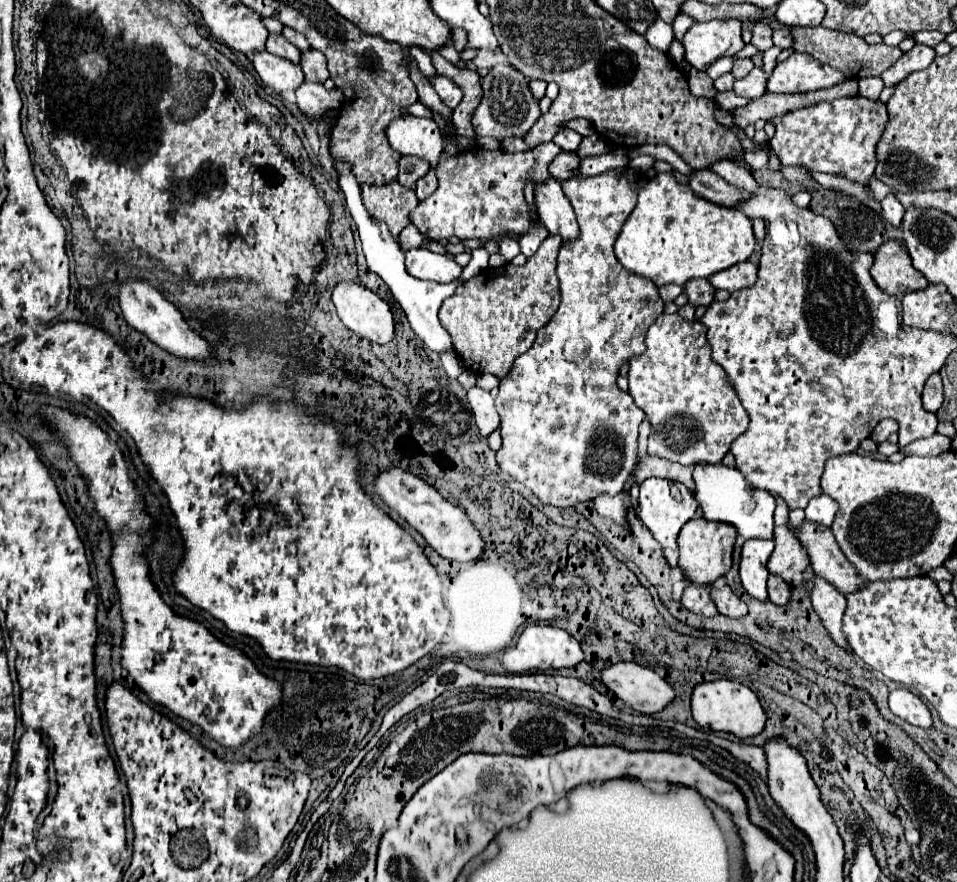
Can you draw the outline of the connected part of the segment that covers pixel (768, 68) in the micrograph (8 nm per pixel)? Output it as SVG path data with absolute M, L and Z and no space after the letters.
M773 46L763 54L763 70L765 72L765 78L769 78L770 74L777 64L776 59L781 52L781 48Z

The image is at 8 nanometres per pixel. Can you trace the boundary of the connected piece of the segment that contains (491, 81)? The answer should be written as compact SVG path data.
M499 64L489 70L489 74L483 78L483 100L473 114L473 128L477 136L491 136L497 140L507 136L523 138L539 120L539 116L539 104L533 100L529 84L519 70L511 68L509 64Z

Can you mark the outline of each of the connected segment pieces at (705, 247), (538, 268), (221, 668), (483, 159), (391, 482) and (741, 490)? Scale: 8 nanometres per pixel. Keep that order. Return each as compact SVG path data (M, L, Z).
M657 174L639 192L639 202L615 242L615 256L627 270L649 278L655 286L683 286L691 278L709 278L733 264L749 260L753 246L751 220L741 210L719 208L695 196L673 174Z
M549 236L525 266L505 264L501 268L485 268L469 282L457 286L451 298L443 300L439 322L449 332L469 372L489 372L497 378L505 378L515 358L533 346L537 330L543 328L559 308L561 296L555 264L561 242L563 238Z
M51 406L43 408L43 412L49 422L59 428L59 438L65 442L65 448L77 462L81 474L89 478L89 496L95 502L95 512L107 522L107 528L115 538L111 568L125 622L123 668L153 702L199 724L203 732L219 744L239 748L261 732L267 712L279 704L279 684L263 676L243 652L219 642L203 624L173 614L161 600L149 580L149 568L143 554L151 544L153 520L147 516L145 504L139 500L135 486L129 480L119 446L89 418L73 416Z
M543 142L535 150L517 152L517 154L509 154L505 150L491 152L491 150L485 150L479 146L477 146L477 150L475 150L475 146L471 146L467 150L459 150L453 156L443 152L437 162L437 168L435 168L437 178L439 178L439 186L427 200L419 202L419 206L409 214L409 220L427 240L435 240L435 242L449 240L453 236L459 240L491 238L491 236L497 236L503 232L515 232L517 236L523 236L529 230L529 208L527 208L525 196L523 196L525 178L531 178L533 184L537 184L537 180L547 180L549 178L547 164L559 152L561 150L553 142Z
M391 468L377 476L375 492L385 500L385 504L391 510L395 510L401 518L405 518L439 556L455 562L471 562L483 554L485 542L477 526L469 520L467 512L447 502L435 488L431 488L421 478L403 472L401 468Z
M695 464L693 468L695 498L703 510L703 518L711 522L731 524L739 536L749 538L771 538L773 532L773 510L775 498L759 488L753 488L737 468L727 468L723 464Z

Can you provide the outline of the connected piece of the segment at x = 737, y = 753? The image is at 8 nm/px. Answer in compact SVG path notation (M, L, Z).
M711 734L711 740L715 746L725 748L727 752L731 752L735 758L739 758L741 762L749 764L753 768L755 774L761 776L761 780L767 784L767 760L765 760L765 752L757 746L749 746L749 744L741 744L741 742L727 742L715 734Z

